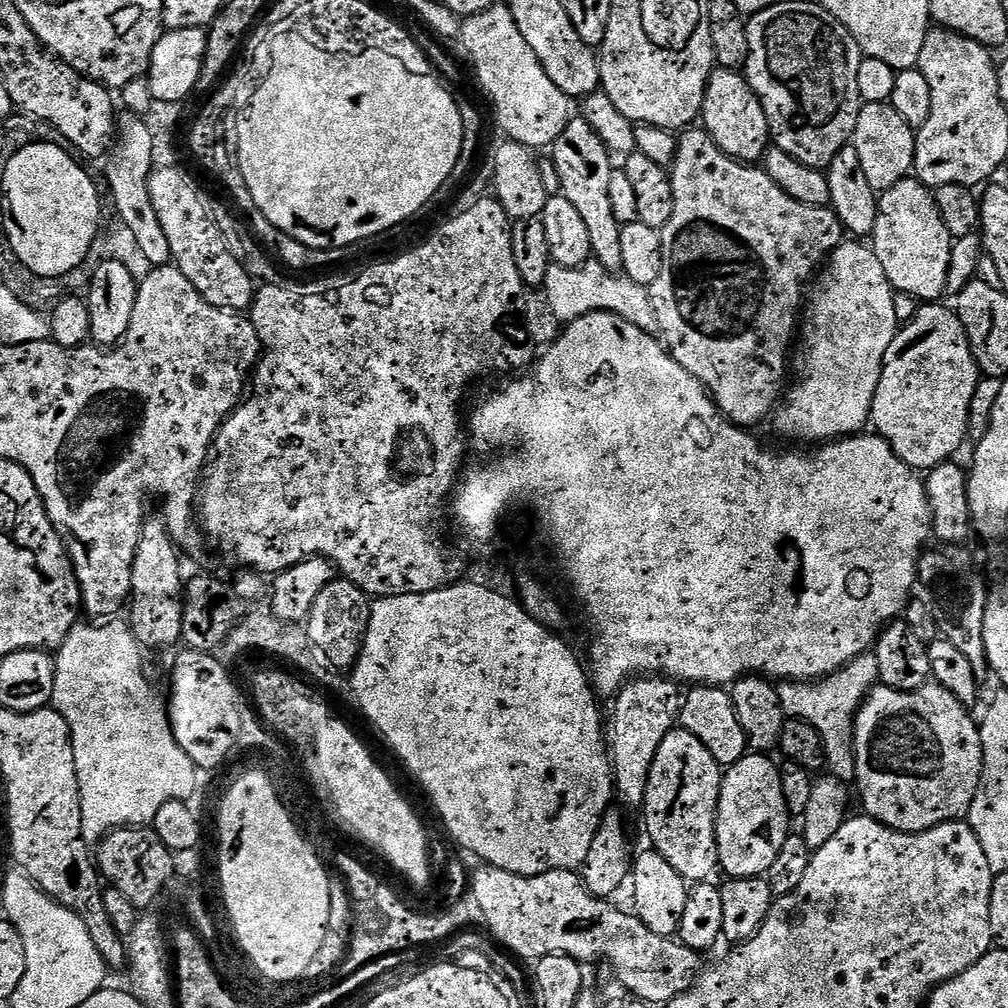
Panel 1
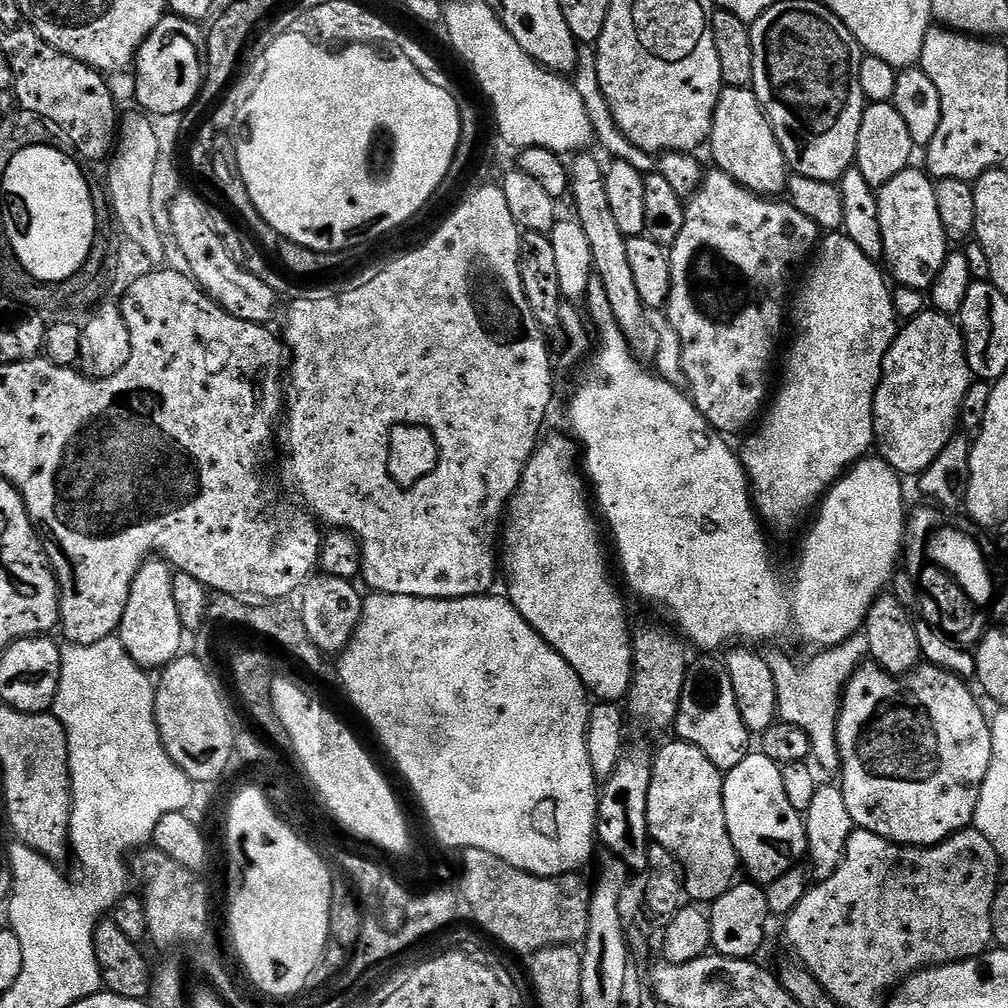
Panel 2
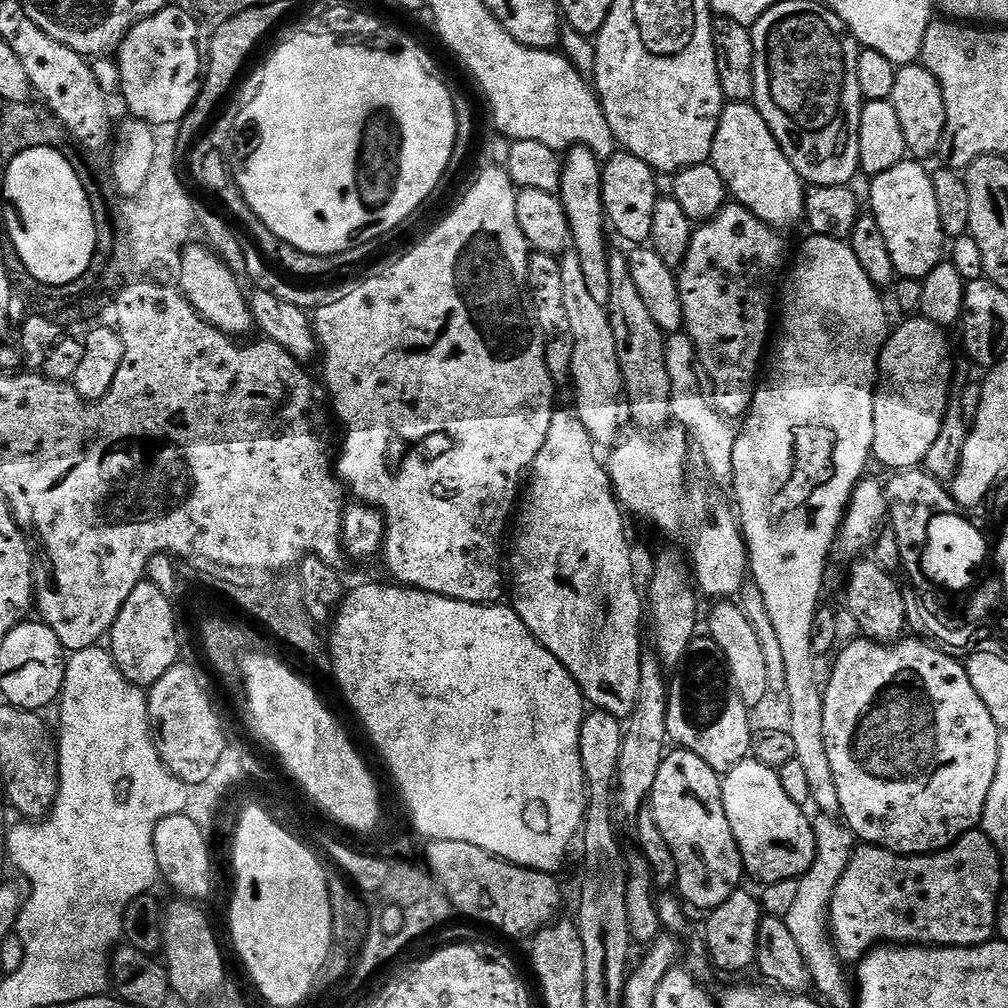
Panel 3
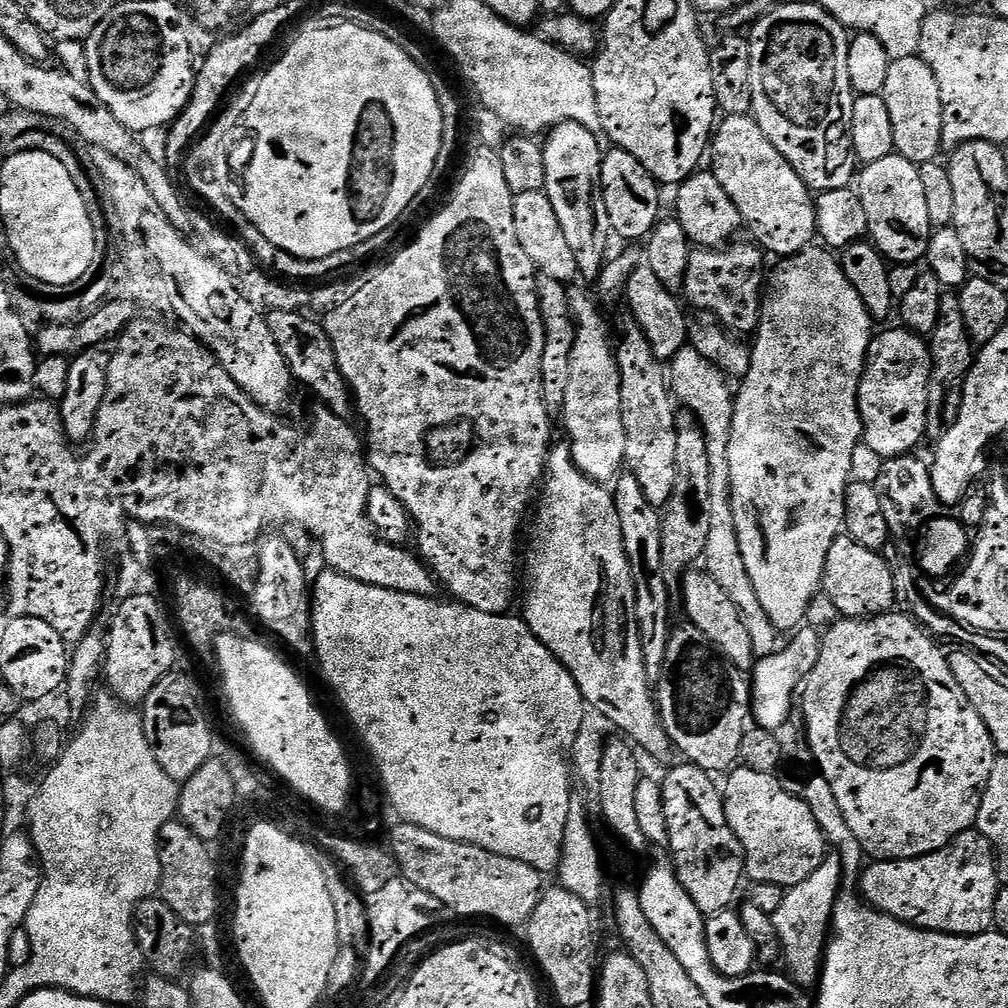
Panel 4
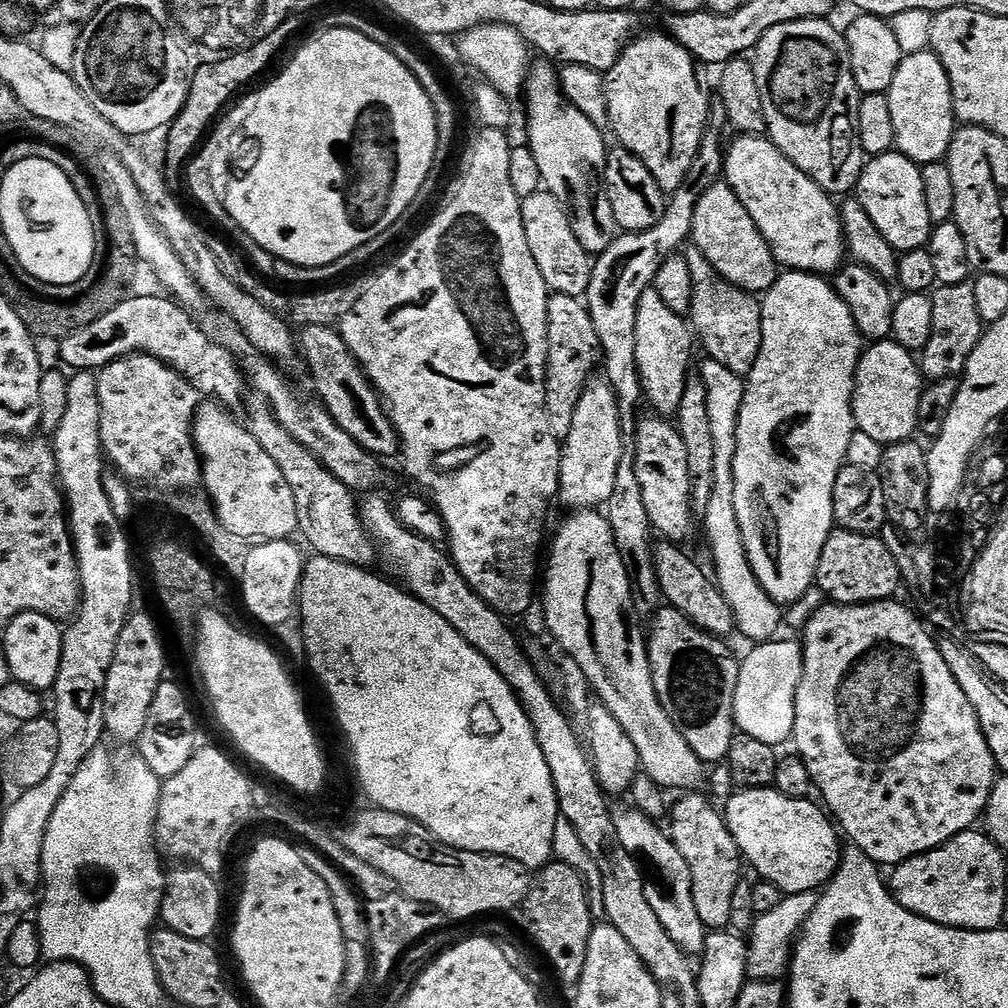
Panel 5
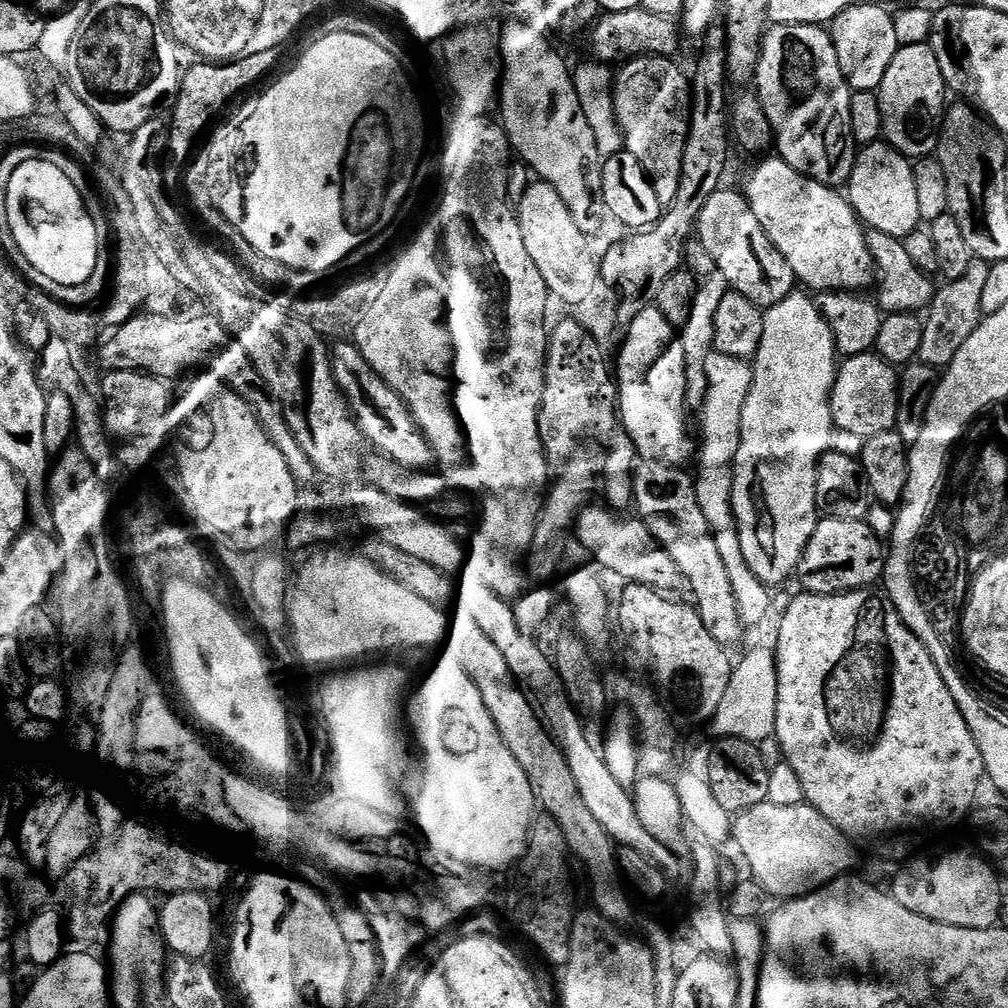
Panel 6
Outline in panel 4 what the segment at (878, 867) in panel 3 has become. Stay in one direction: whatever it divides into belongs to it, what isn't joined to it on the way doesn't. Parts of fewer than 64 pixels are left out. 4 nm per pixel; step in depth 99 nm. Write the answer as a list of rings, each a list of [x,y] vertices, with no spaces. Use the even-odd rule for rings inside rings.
[[[969,830],[942,850],[913,860],[876,860],[869,863],[862,872],[862,894],[873,908],[885,912],[895,920],[905,920],[908,924],[926,929],[927,932],[945,932],[973,938],[993,927],[994,902],[1002,887],[1000,875],[1002,872],[998,867],[998,857],[992,843],[979,830]]]

